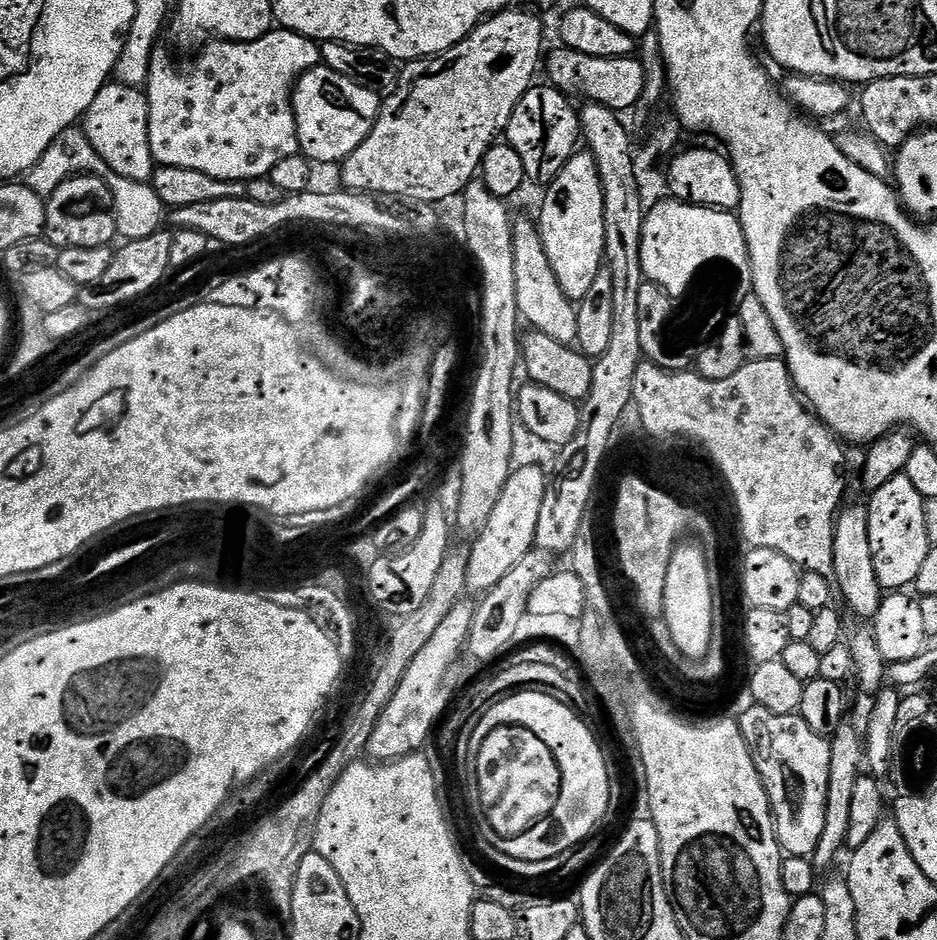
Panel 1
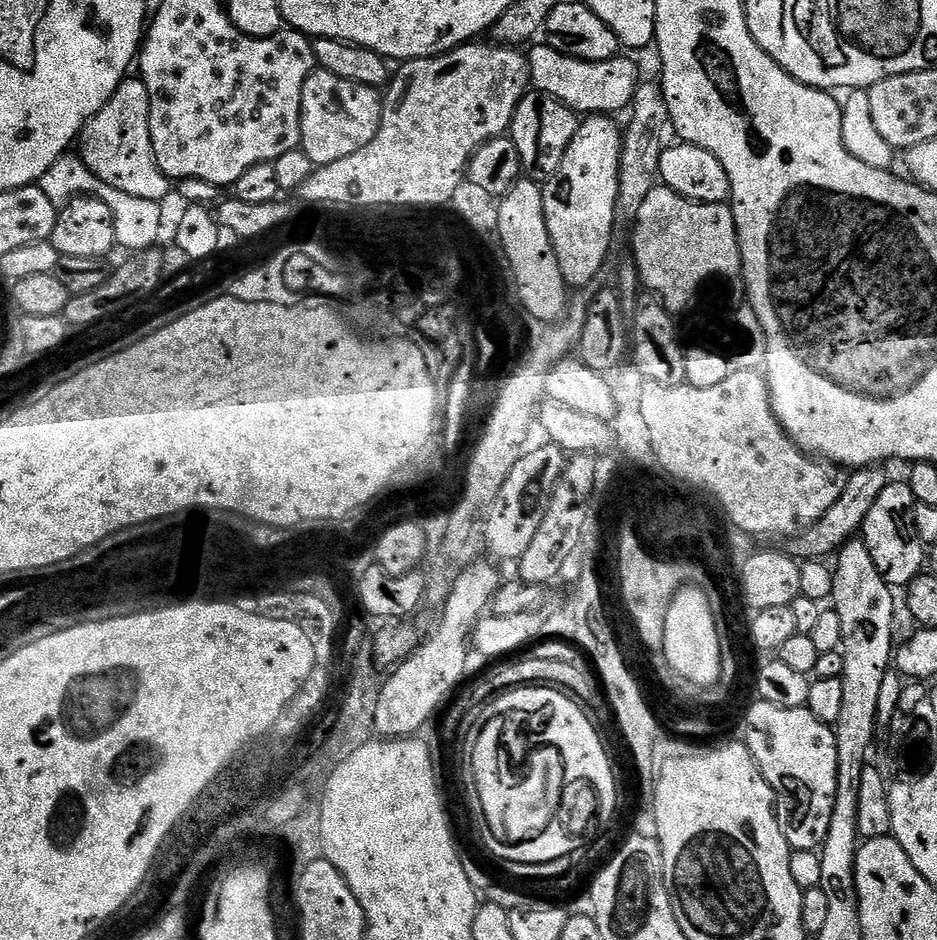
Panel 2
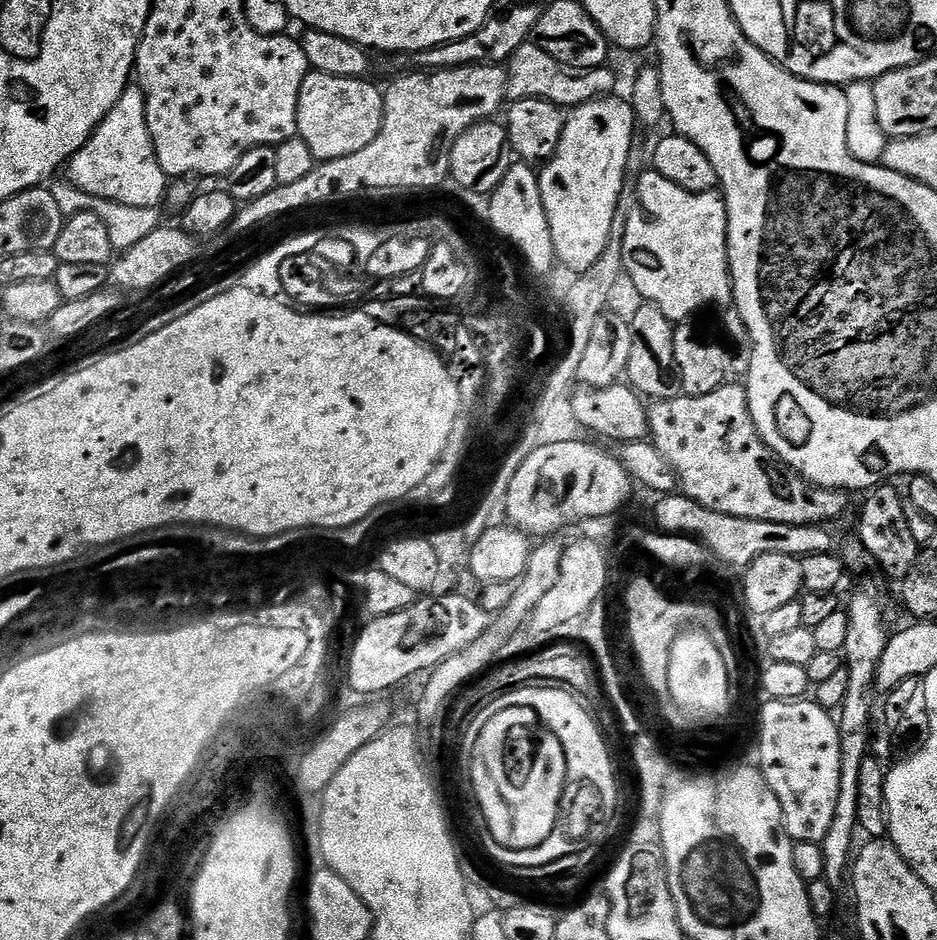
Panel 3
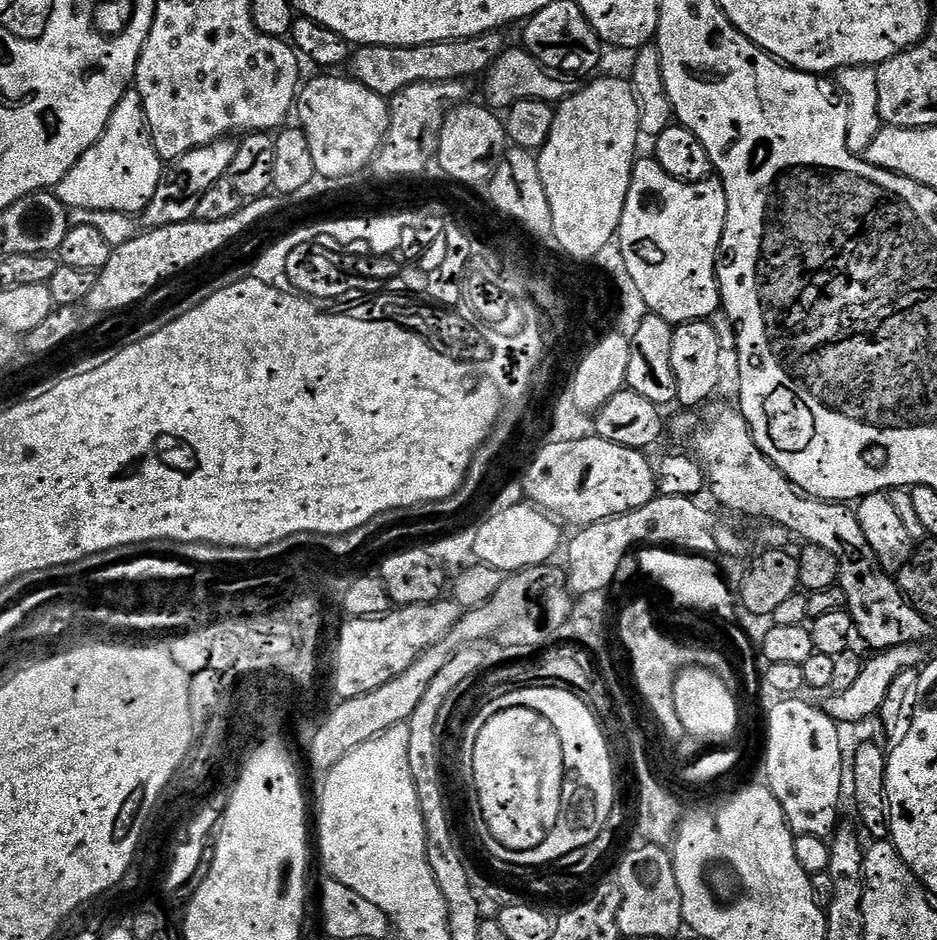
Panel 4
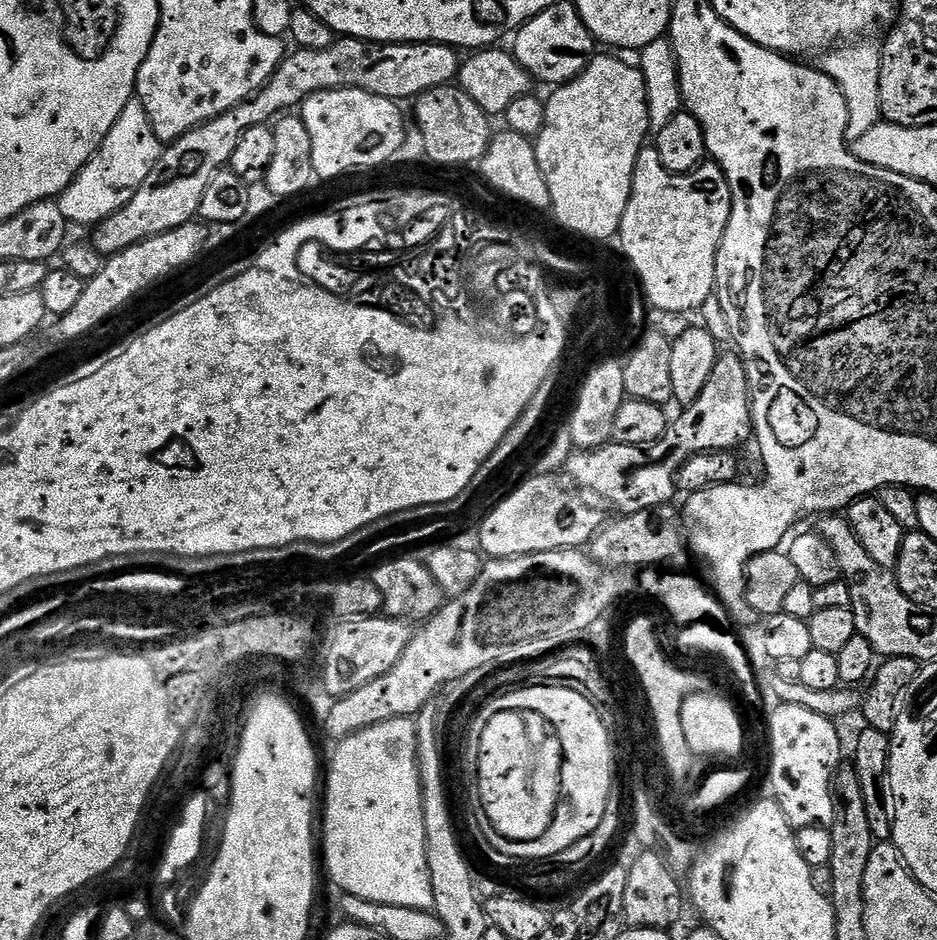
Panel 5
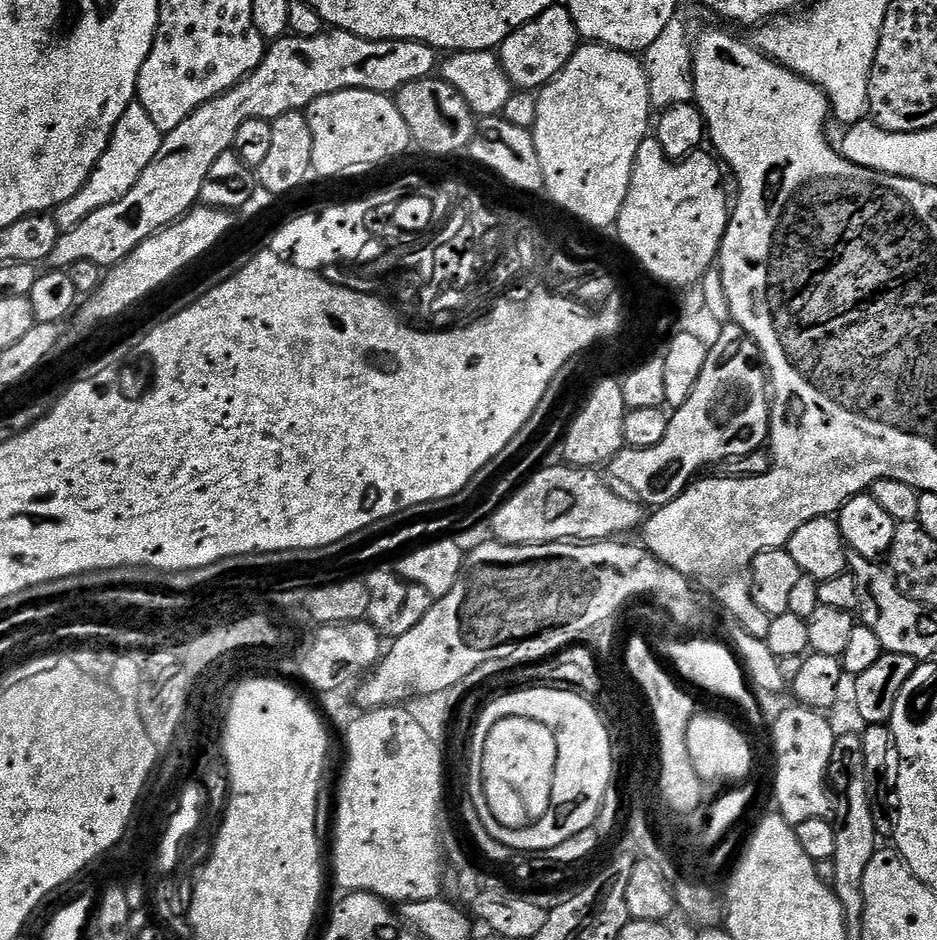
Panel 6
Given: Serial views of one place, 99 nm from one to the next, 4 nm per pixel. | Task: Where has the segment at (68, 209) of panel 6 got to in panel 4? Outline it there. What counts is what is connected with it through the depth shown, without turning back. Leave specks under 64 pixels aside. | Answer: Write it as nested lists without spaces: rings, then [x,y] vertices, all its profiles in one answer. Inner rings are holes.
[[[130,90],[122,102],[114,106],[114,114],[110,114],[110,122],[102,138],[98,138],[98,142],[94,142],[78,162],[74,162],[70,174],[56,184],[54,191],[65,208],[71,210],[68,213],[69,225],[99,230],[102,238],[116,249],[136,237],[138,224],[136,227],[128,216],[135,212],[136,215],[143,213],[144,207],[154,198],[154,190],[158,190],[165,171],[165,161],[160,159],[158,150],[154,150],[154,142],[148,132],[142,98]]]

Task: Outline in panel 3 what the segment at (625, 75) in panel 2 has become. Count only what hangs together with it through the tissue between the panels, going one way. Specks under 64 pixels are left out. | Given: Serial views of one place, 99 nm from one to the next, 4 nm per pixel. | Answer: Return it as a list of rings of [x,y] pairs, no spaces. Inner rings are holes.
[[[529,42],[518,46],[518,50],[514,50],[514,54],[508,59],[506,65],[507,99],[515,102],[538,98],[539,100],[548,100],[551,104],[558,105],[562,110],[571,110],[591,100],[611,96],[617,91],[616,76],[610,69],[611,67],[605,66],[569,70],[554,58],[550,58],[550,54],[546,54],[546,50],[542,50],[534,42]]]

